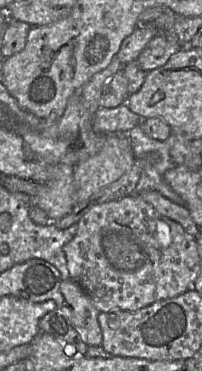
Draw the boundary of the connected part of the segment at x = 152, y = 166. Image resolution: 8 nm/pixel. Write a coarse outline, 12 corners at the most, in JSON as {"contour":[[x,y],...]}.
{"contour":[[141,126],[124,135],[143,170],[134,194],[154,190],[184,206],[163,179],[175,165],[170,143]]}

